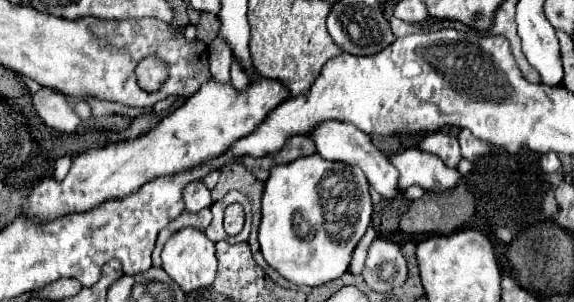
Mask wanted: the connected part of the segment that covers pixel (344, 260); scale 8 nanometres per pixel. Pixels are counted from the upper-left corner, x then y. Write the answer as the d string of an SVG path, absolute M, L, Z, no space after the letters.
M319 154L299 158L291 164L281 164L271 170L269 180L265 182L263 194L263 218L259 226L259 242L265 260L293 284L321 286L335 278L341 278L351 262L351 254L359 244L361 236L371 224L373 204L369 194L369 182L365 174L341 162L329 162Z

